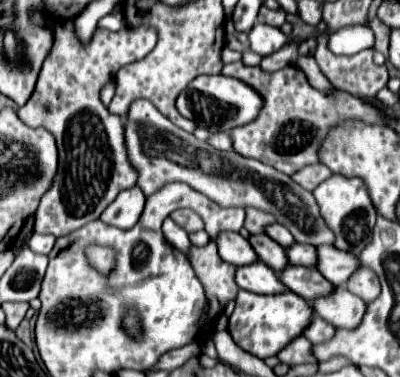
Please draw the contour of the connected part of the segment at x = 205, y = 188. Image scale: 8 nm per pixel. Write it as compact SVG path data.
M144 98L134 100L124 118L124 142L128 160L132 162L134 170L138 170L138 186L146 196L154 194L168 182L184 182L220 206L254 206L274 214L276 222L288 228L294 240L300 244L332 244L334 234L324 224L312 192L292 182L290 176L258 160L244 158L234 150L220 152L206 142L196 140L190 132L174 126L152 102Z

